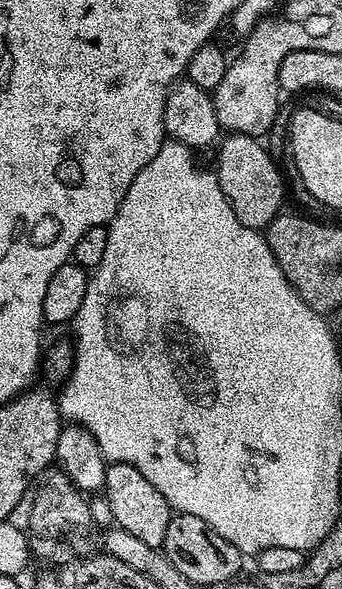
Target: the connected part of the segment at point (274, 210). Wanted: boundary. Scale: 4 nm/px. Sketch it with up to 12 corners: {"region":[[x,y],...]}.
{"region":[[255,136],[219,143],[233,213],[262,230],[283,211],[282,176]]}

